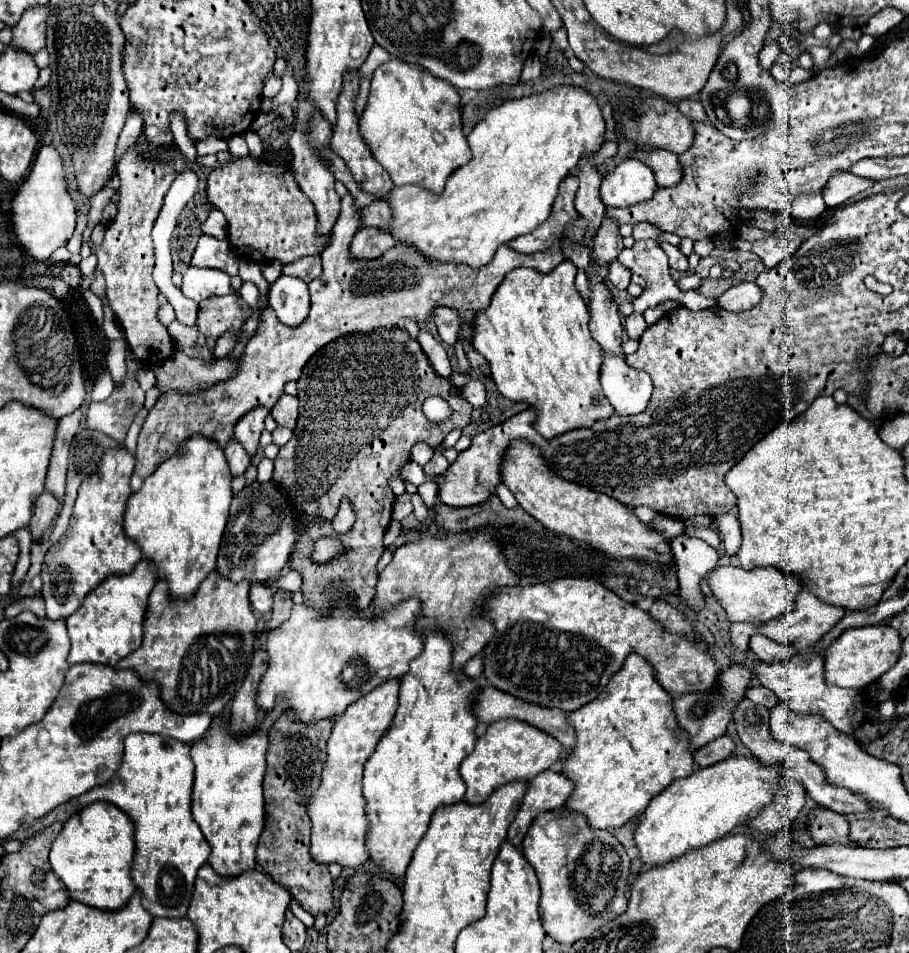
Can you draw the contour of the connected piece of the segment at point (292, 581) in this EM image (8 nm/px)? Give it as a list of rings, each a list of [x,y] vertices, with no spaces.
[[[290,570],[288,574],[284,574],[282,578],[278,578],[276,582],[272,582],[272,594],[276,588],[284,588],[284,590],[300,590],[302,588],[302,574],[296,574],[294,570]]]

